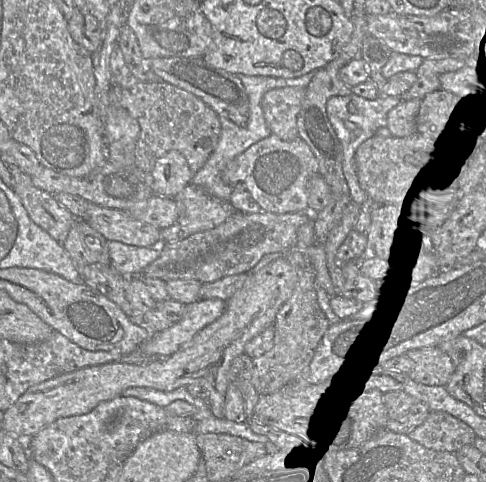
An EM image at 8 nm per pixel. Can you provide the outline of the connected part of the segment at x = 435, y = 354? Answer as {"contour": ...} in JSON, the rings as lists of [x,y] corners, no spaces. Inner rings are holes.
{"contour":[[[439,347],[411,350],[406,356],[412,360],[412,369],[407,376],[417,383],[445,386],[455,371],[452,358]]]}

